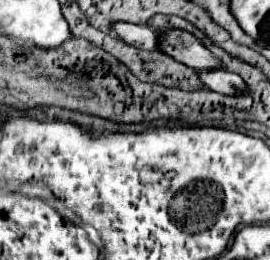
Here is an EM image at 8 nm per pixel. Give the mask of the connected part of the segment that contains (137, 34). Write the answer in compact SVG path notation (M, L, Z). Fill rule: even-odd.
M118 21L118 23L110 23L110 31L118 39L122 39L122 41L126 41L126 43L138 47L138 49L158 49L156 33L146 25L142 27L142 25Z

